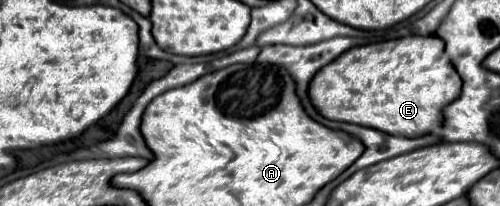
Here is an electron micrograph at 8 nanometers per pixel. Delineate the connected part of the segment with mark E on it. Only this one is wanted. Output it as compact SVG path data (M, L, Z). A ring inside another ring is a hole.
M409 35L391 41L379 41L369 45L353 47L333 59L329 65L321 67L321 73L311 79L309 97L313 107L331 121L357 123L363 127L373 127L401 137L421 137L433 133L441 123L441 111L449 101L457 99L461 93L461 79L447 59L445 45L437 35L419 37Z

